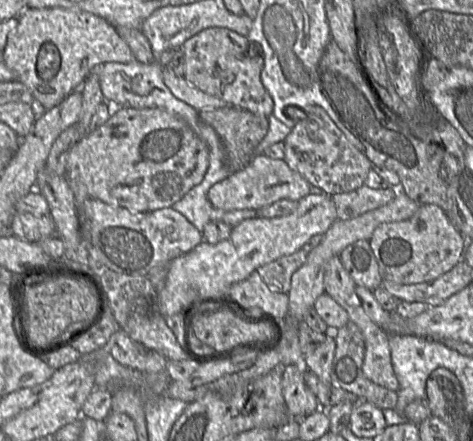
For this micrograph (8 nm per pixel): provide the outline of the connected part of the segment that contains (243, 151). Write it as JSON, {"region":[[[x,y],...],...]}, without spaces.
{"region":[[[231,105],[201,111],[199,118],[218,134],[224,146],[230,174],[250,163],[269,128],[268,117]]]}

